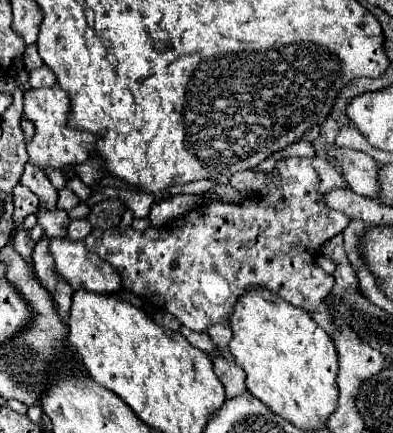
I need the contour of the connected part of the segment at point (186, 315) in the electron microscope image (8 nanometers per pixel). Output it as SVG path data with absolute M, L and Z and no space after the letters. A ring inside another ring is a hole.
M324 157L282 159L276 165L276 171L280 173L280 183L270 181L266 193L260 193L254 199L246 199L242 205L222 201L200 205L184 219L170 221L158 231L152 231L152 227L148 227L146 231L128 229L126 233L120 233L118 229L94 229L84 239L86 249L96 253L100 259L110 257L110 265L120 275L124 289L172 313L182 325L198 333L214 321L228 319L236 299L250 285L268 287L274 293L282 295L282 299L286 299L288 303L302 307L308 313L316 313L322 307L324 297L330 293L334 279L314 265L314 257L324 241L342 233L342 229L350 223L350 217L342 215L340 211L328 209L322 197L334 187L348 185Z

